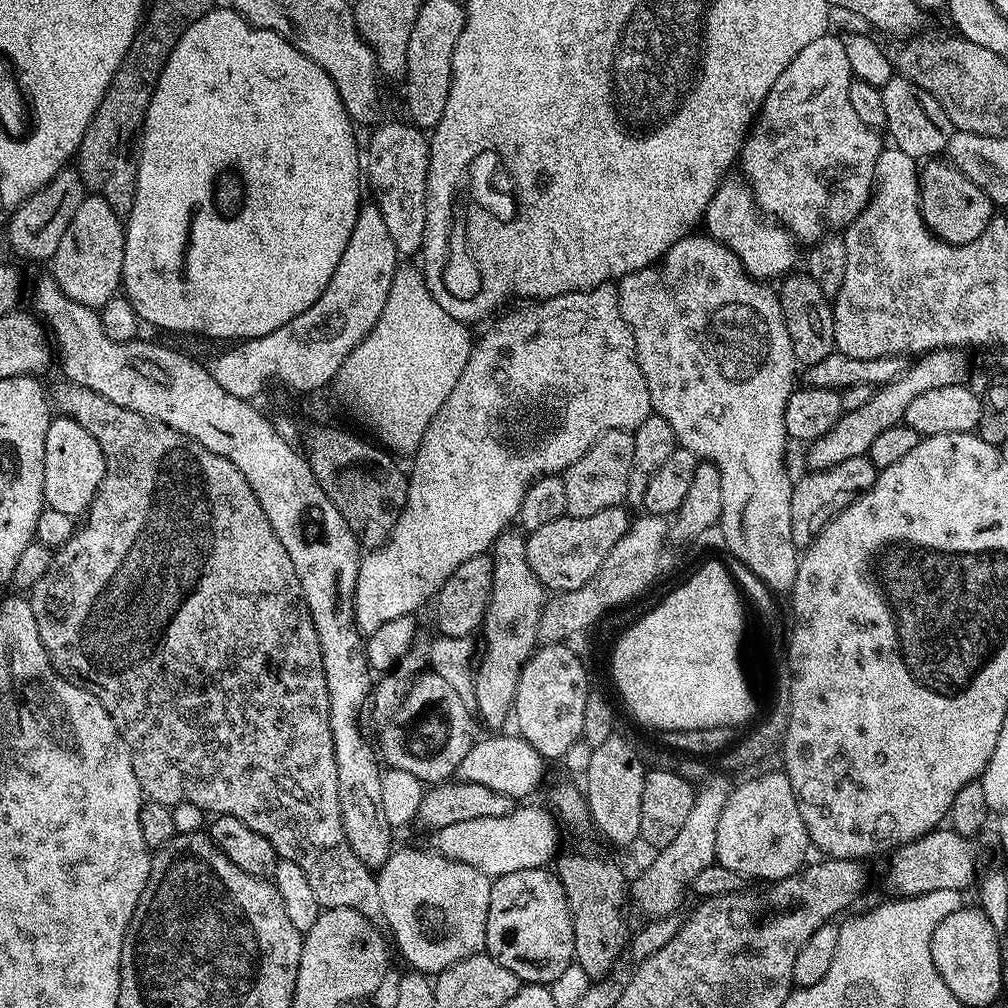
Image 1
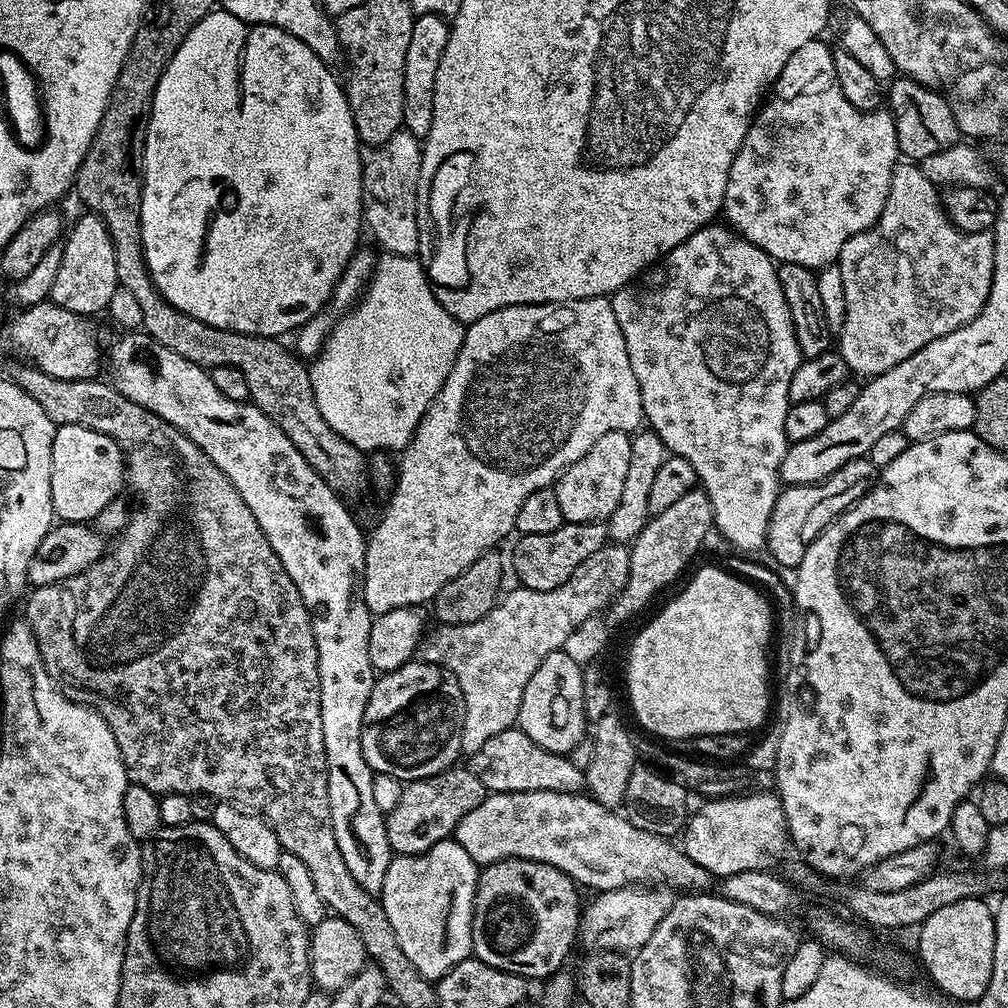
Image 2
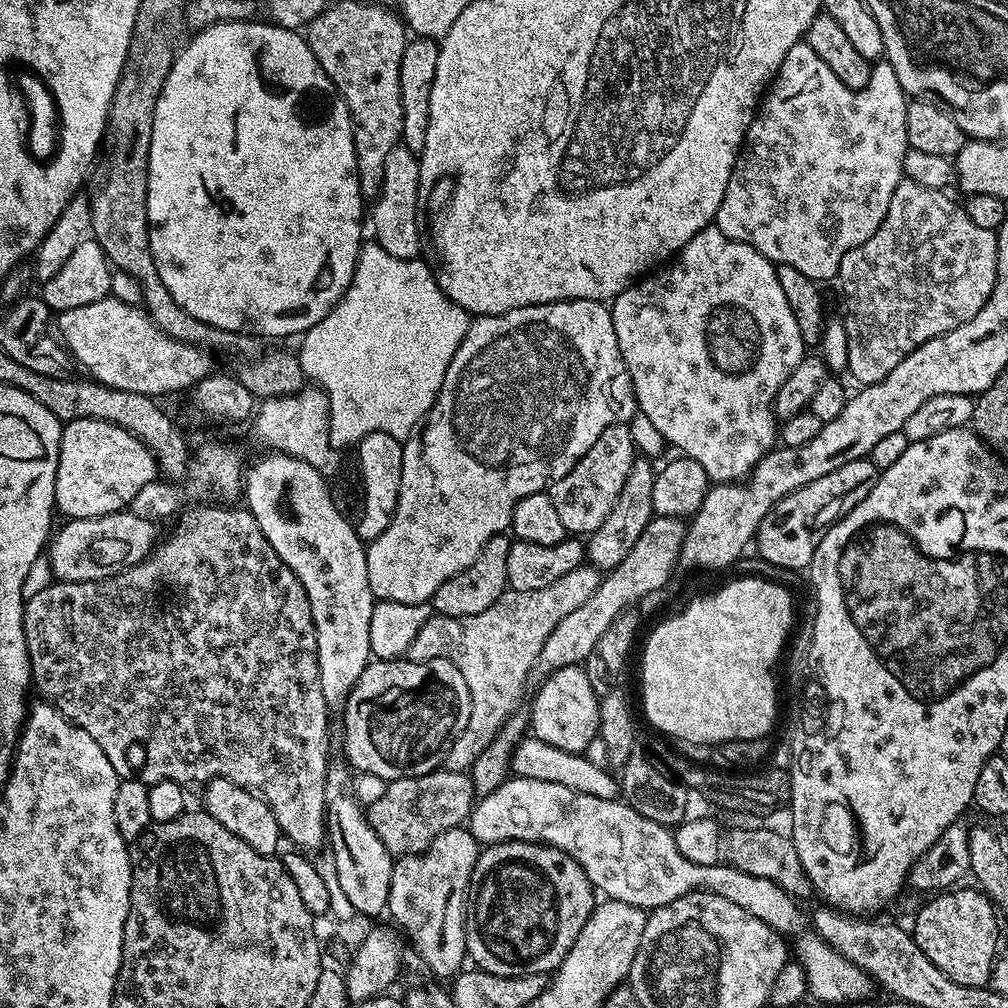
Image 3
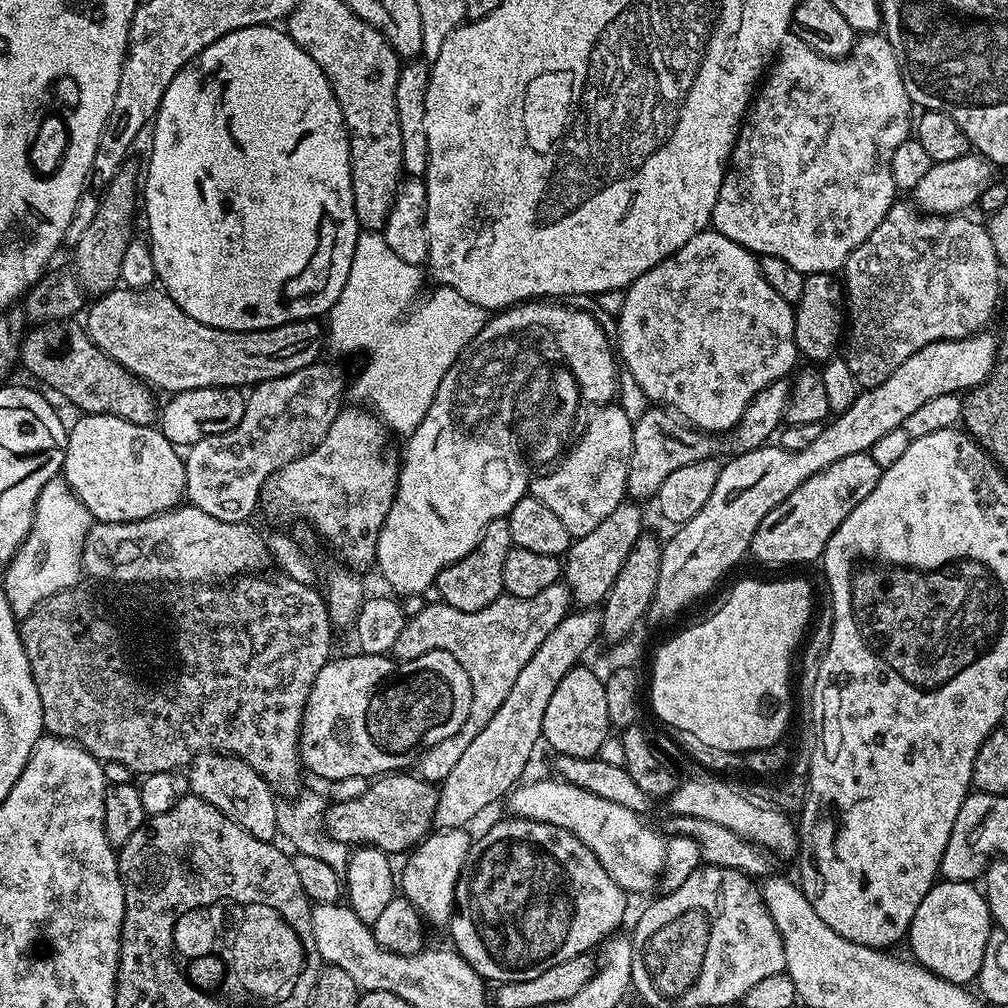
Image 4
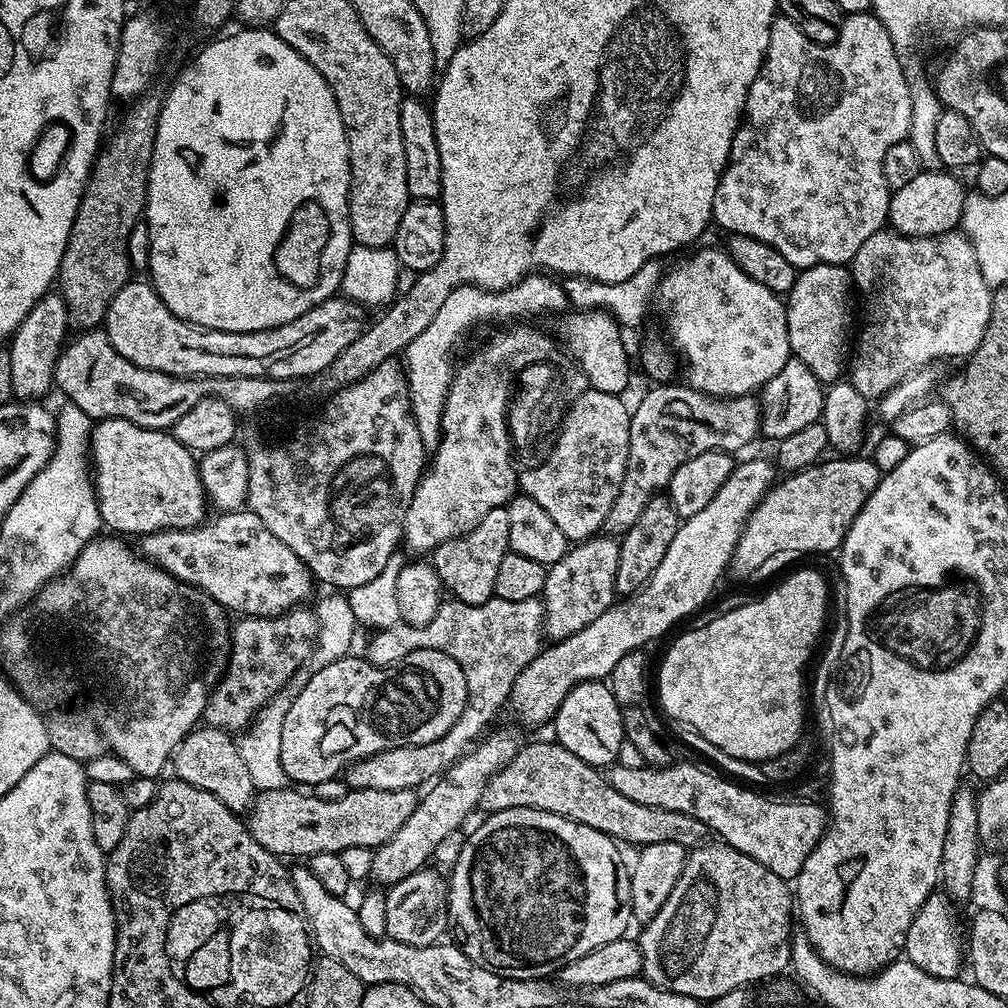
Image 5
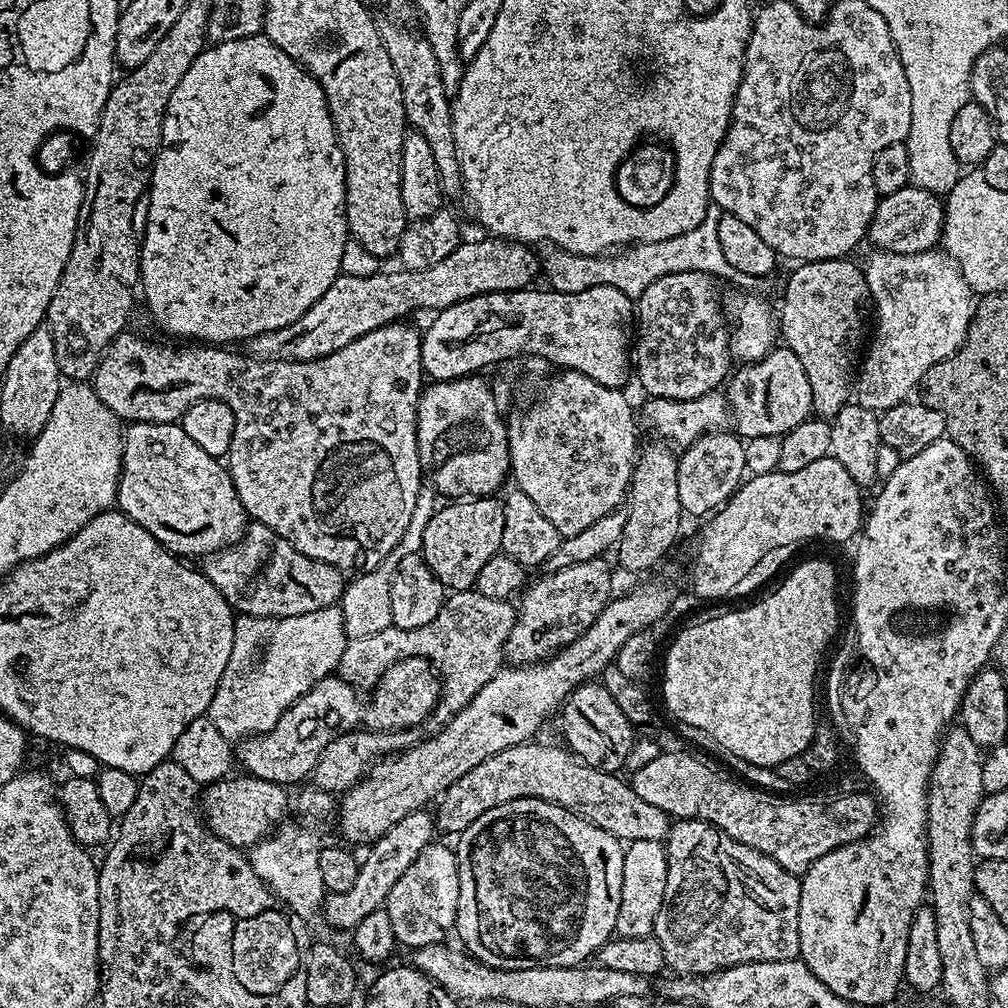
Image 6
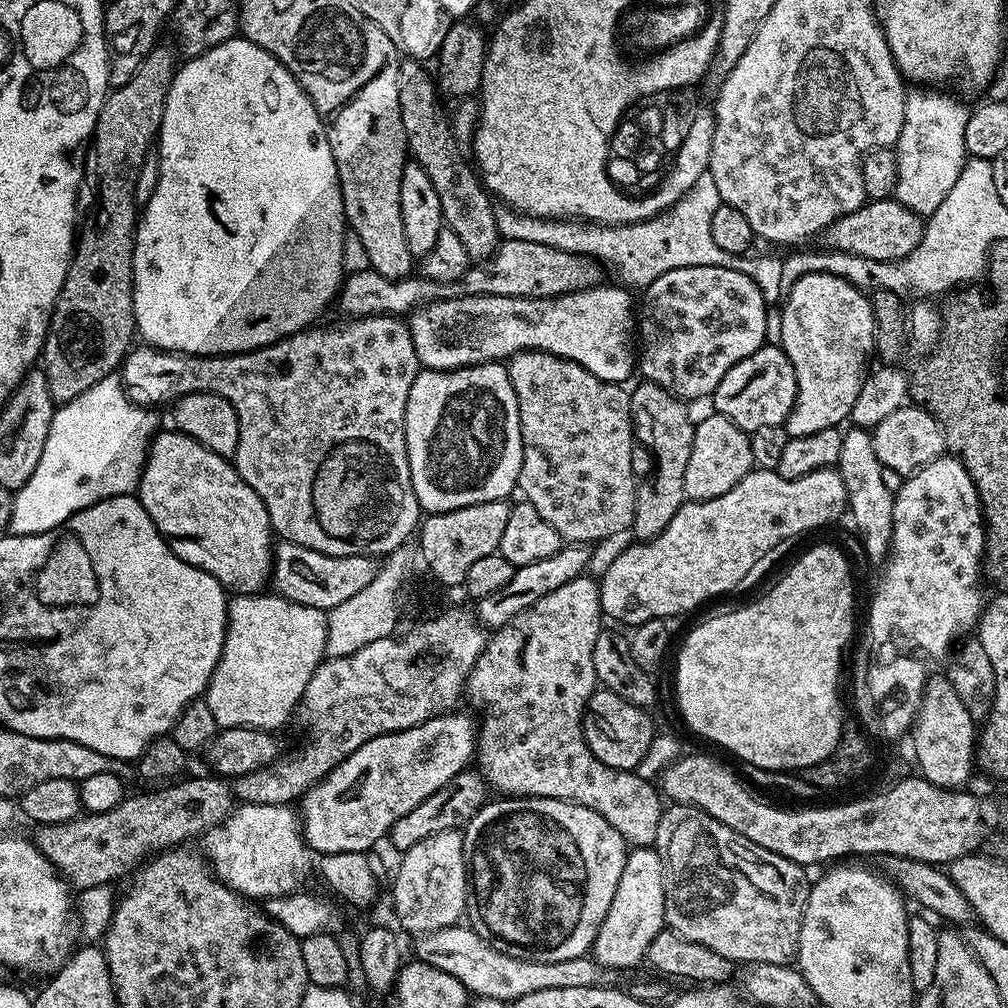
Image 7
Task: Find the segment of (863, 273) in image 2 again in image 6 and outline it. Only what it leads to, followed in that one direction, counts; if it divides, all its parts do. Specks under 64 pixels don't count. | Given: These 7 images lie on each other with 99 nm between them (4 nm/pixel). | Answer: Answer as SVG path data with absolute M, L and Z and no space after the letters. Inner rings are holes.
M876 250L871 254L873 256L863 261L862 267L864 280L868 284L870 304L876 307L876 333L873 336L871 333L868 353L866 348L858 364L854 377L854 400L866 410L879 414L890 410L890 406L905 403L911 397L908 395L917 391L920 379L926 370L930 370L930 366L960 351L972 314L976 311L977 301L954 258L950 258L943 250L918 254L894 254Z

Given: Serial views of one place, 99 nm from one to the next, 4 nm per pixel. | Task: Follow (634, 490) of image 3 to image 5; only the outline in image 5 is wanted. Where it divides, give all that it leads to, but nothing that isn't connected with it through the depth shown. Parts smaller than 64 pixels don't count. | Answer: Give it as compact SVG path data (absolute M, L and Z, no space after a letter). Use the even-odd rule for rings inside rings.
M597 534L591 540L582 540L569 547L568 553L548 568L542 603L543 635L549 641L565 640L568 636L578 634L578 630L590 626L590 622L594 622L598 614L602 614L614 603L618 596L616 575L619 549L619 539L608 534Z

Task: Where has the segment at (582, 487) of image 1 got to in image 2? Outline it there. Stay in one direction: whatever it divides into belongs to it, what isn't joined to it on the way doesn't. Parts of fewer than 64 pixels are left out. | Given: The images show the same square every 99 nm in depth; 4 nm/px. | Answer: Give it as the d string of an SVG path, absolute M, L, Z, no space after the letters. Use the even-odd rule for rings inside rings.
M626 432L602 434L602 438L598 438L598 442L594 442L594 446L590 446L582 458L578 458L578 462L571 464L558 477L554 491L567 523L607 522L610 514L614 514L614 509L622 498L626 473L630 467L631 441L632 436Z

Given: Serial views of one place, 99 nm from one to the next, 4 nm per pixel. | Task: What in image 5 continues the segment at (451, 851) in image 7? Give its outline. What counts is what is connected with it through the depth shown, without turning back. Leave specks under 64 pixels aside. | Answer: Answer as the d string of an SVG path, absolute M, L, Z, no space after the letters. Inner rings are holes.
M432 866L419 868L414 874L402 878L398 883L391 885L386 892L386 936L389 940L406 942L410 946L426 946L435 944L441 939L444 931L449 931L448 918L448 886L449 881L444 880L432 869Z

